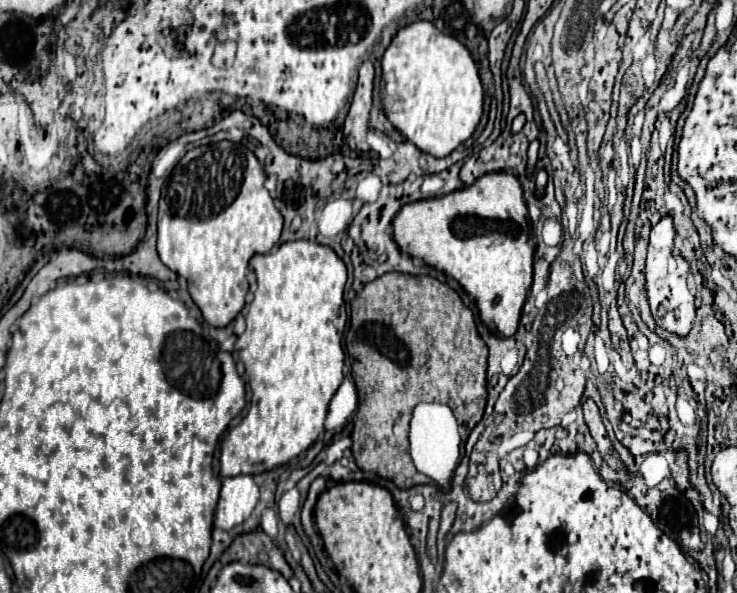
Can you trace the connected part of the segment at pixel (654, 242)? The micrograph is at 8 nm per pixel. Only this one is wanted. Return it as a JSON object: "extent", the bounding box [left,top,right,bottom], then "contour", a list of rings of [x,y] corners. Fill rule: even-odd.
{"extent":[645,217,695,337],"contour":[[[663,217],[653,229],[649,237],[649,251],[647,251],[647,267],[645,267],[645,289],[647,289],[647,301],[651,307],[651,315],[655,323],[679,337],[685,337],[695,319],[695,297],[689,289],[687,277],[689,277],[689,263],[673,253],[673,239],[675,239],[675,229],[673,229],[673,219]]]}

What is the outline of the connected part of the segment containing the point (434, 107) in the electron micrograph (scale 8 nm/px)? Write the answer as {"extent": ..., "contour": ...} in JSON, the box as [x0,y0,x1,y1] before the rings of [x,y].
{"extent":[381,21,483,157],"contour":[[[429,21],[405,25],[385,49],[381,69],[383,111],[417,149],[445,157],[473,135],[483,115],[483,87],[473,57],[455,37],[443,35]]]}

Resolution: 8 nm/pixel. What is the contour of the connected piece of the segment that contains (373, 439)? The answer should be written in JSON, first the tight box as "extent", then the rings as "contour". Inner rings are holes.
{"extent":[345,273,487,489],"contour":[[[385,273],[367,283],[351,301],[351,321],[345,341],[349,355],[355,357],[351,375],[359,395],[357,421],[351,433],[351,451],[357,467],[393,481],[399,489],[433,483],[433,479],[415,469],[409,457],[409,421],[415,405],[421,401],[437,401],[449,407],[453,403],[453,413],[459,421],[463,441],[481,421],[487,401],[487,345],[477,333],[471,309],[463,305],[461,297],[449,285],[437,281],[435,277]]]}

